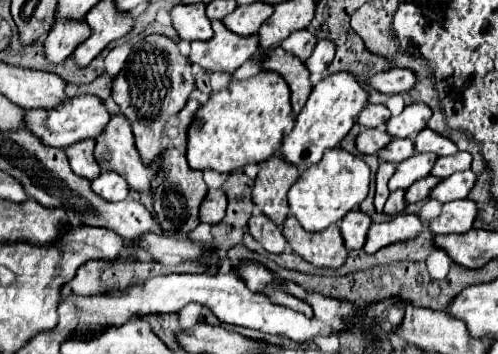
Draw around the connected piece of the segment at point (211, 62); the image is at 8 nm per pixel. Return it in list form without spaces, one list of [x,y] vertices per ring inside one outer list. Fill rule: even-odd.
[[[213,22],[213,38],[207,42],[191,42],[189,62],[199,64],[205,72],[229,72],[233,74],[239,66],[253,58],[257,52],[257,34],[255,36],[237,36],[231,34],[223,22]]]

